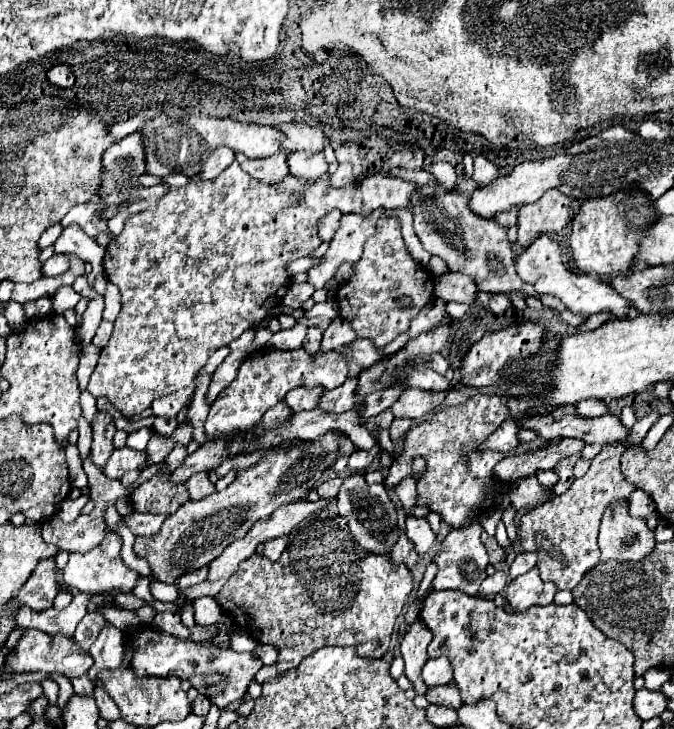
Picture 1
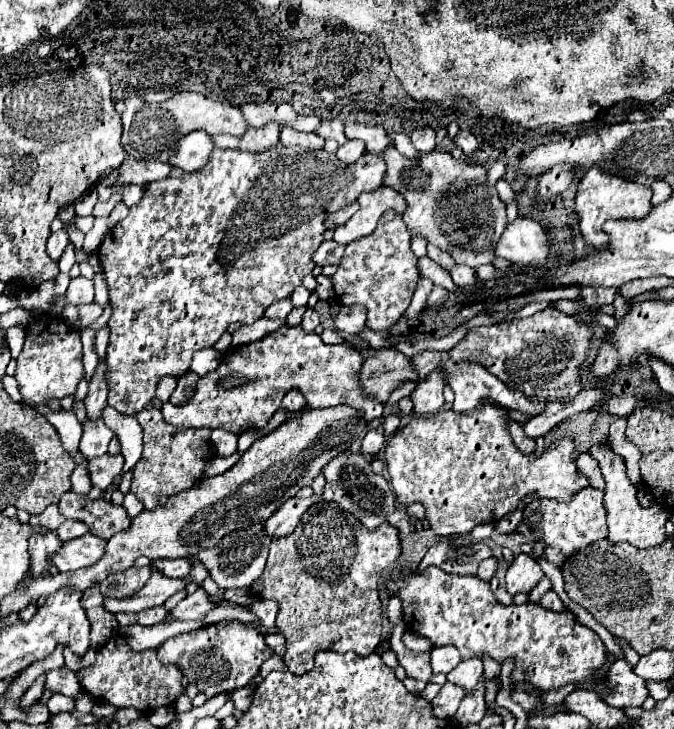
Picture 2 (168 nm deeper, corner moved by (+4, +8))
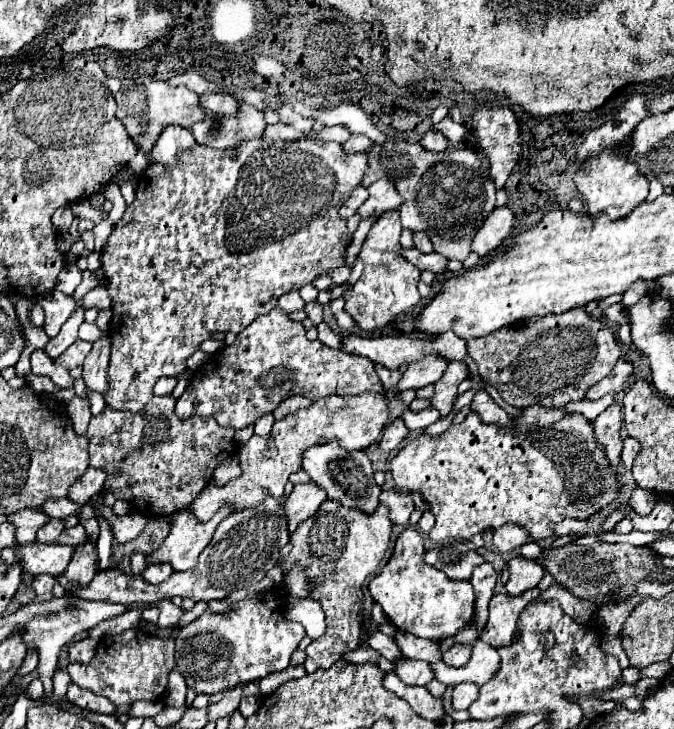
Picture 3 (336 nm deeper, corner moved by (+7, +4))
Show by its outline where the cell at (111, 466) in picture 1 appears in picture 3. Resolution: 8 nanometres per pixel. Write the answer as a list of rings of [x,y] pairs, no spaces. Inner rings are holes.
[[[89,467],[69,489],[69,499],[79,503],[79,505],[85,505],[89,503],[89,499],[99,493],[103,489],[103,481],[105,481],[105,471],[103,469],[95,469],[95,467]]]

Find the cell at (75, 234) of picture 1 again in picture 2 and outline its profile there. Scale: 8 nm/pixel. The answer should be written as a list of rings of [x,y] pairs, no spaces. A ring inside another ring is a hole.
[[[74,217],[72,221],[70,221],[70,225],[64,225],[64,231],[66,233],[70,233],[70,229],[78,229],[78,231],[82,231],[82,233],[88,233],[90,229],[92,229],[92,223],[94,223],[94,217]]]

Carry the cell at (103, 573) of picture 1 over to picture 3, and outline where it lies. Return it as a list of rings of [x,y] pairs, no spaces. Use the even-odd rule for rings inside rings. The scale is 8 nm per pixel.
[[[27,543],[27,545],[13,545],[3,549],[1,559],[7,565],[19,565],[25,573],[49,573],[59,577],[67,565],[69,557],[73,555],[73,547],[69,545],[53,545],[53,543]]]

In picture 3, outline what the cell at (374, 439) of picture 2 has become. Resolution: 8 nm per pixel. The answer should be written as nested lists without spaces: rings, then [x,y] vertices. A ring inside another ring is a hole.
[[[397,419],[395,423],[391,423],[391,425],[383,431],[383,435],[381,435],[381,439],[379,439],[379,447],[381,447],[383,451],[393,451],[393,449],[399,447],[401,441],[405,441],[405,439],[409,437],[409,433],[411,433],[411,431],[405,427],[403,419]]]

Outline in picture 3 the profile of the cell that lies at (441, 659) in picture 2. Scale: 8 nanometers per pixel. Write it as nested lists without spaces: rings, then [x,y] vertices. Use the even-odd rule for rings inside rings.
[[[455,643],[449,651],[445,651],[443,653],[443,659],[445,659],[445,663],[447,665],[451,665],[451,667],[463,667],[467,661],[469,661],[469,657],[471,657],[471,645],[465,645],[465,643]]]

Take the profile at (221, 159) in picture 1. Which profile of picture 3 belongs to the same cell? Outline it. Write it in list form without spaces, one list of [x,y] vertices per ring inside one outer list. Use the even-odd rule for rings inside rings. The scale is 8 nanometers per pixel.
[[[167,125],[167,129],[159,135],[159,141],[155,143],[149,157],[151,157],[151,161],[161,163],[161,165],[173,165],[181,151],[193,149],[195,145],[197,145],[197,141],[189,129],[177,127],[177,125]]]

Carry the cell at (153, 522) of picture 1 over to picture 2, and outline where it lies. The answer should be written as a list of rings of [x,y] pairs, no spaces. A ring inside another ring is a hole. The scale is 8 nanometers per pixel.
[[[66,491],[58,507],[66,519],[86,523],[90,527],[90,533],[104,539],[110,539],[114,533],[126,531],[132,525],[132,519],[126,509],[122,509],[122,505],[114,505],[102,497],[92,501],[86,495]]]

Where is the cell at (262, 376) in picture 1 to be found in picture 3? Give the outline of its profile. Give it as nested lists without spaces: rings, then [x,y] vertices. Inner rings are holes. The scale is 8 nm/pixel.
[[[275,307],[239,333],[233,345],[225,345],[203,361],[179,397],[175,413],[179,419],[203,415],[213,417],[223,427],[243,429],[261,415],[273,413],[277,405],[291,395],[317,401],[327,395],[354,396],[364,392],[384,393],[375,365],[367,361],[367,357],[347,355],[321,341],[309,341],[303,325]]]

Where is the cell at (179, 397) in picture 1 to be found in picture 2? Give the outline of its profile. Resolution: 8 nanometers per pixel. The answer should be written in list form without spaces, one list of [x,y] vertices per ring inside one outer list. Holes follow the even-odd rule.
[[[164,377],[164,379],[158,383],[156,397],[158,397],[162,403],[166,403],[166,401],[170,399],[170,395],[172,395],[174,389],[176,389],[176,379],[172,379],[172,377]]]

